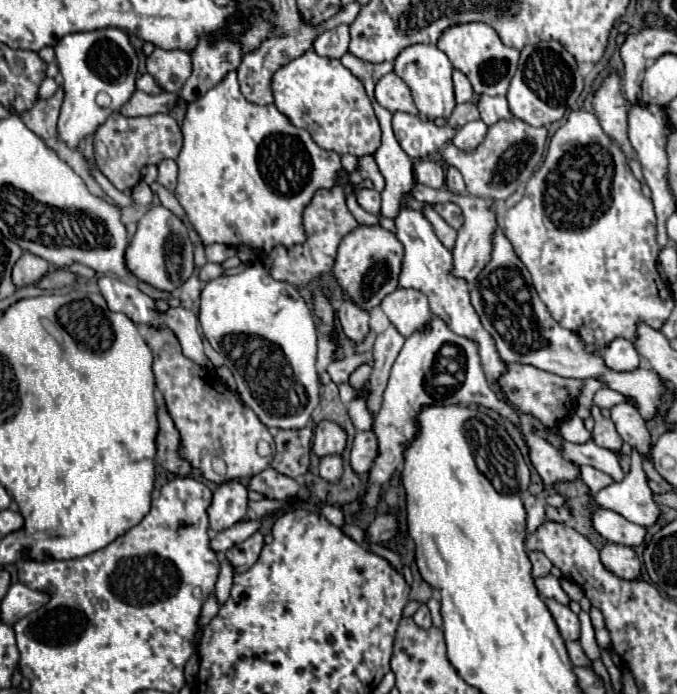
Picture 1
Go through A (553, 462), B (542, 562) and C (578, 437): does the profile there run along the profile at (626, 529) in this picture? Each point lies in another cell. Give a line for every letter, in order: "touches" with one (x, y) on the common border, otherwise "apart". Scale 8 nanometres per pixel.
A: apart
B: apart
C: apart

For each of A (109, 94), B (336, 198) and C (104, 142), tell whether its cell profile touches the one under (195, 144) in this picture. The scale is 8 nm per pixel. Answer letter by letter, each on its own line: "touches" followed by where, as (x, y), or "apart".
A: apart
B: touches (301, 219)
C: touches (182, 142)

